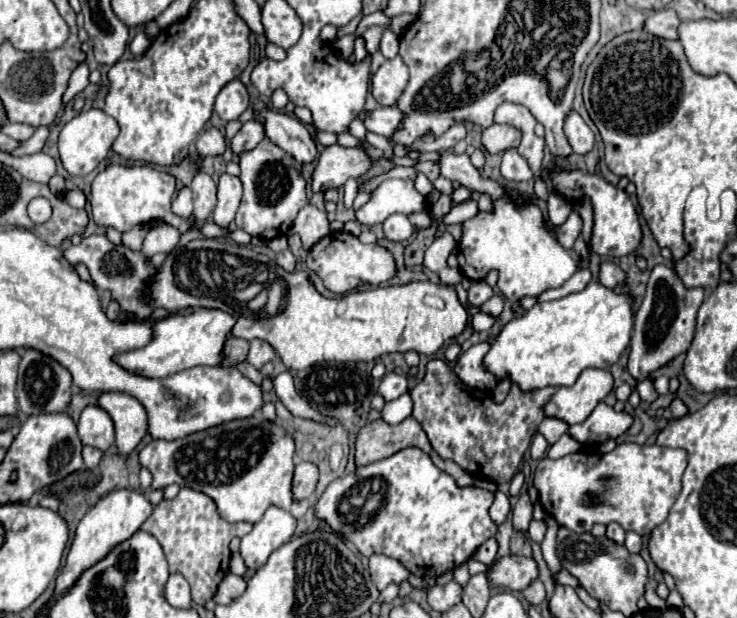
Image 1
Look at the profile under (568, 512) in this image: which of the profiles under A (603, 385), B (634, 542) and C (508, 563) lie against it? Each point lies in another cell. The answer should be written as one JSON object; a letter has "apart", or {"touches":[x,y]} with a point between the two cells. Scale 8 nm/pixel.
{"A":"apart","B":{"touches":[635,532]},"C":"apart"}

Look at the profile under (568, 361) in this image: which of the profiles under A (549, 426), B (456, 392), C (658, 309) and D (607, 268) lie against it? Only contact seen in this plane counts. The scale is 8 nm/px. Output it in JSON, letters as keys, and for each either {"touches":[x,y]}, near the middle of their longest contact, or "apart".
{"A":"apart","B":{"touches":[532,389]},"C":{"touches":[632,331]},"D":{"touches":[605,285]}}

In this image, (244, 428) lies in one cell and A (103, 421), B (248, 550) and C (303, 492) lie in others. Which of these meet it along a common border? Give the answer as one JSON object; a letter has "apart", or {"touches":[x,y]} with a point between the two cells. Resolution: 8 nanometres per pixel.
{"A":"apart","B":{"touches":[279,508]},"C":{"touches":[294,496]}}

